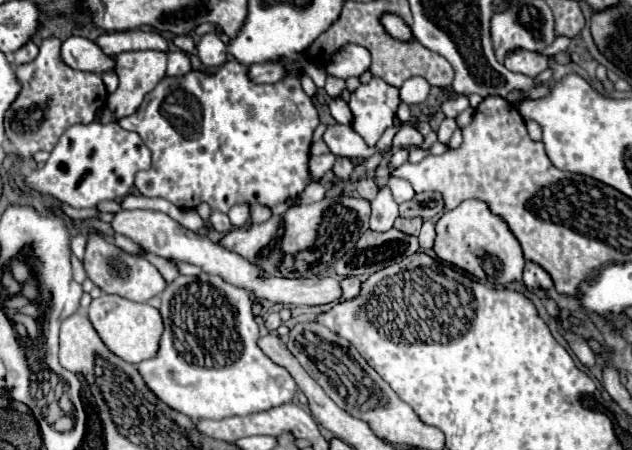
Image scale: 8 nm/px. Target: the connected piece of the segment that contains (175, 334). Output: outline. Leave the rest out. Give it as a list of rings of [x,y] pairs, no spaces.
[[[201,272],[199,276],[179,276],[161,292],[159,312],[165,326],[159,340],[159,350],[153,358],[139,362],[137,370],[147,388],[169,408],[193,420],[221,420],[227,416],[247,416],[263,412],[293,400],[297,388],[293,376],[283,366],[275,364],[257,344],[261,334],[251,314],[247,290],[207,272]]]

